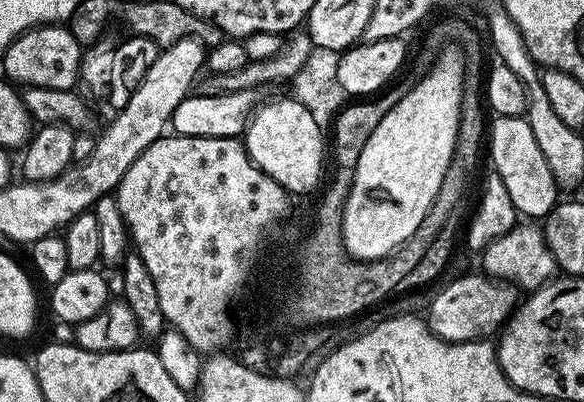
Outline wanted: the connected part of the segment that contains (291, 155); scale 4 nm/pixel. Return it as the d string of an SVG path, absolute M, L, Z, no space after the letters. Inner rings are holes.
M293 98L263 104L253 111L242 133L242 143L248 157L289 194L312 192L316 187L319 189L324 152L326 156L326 136L317 122L314 122L310 110Z

